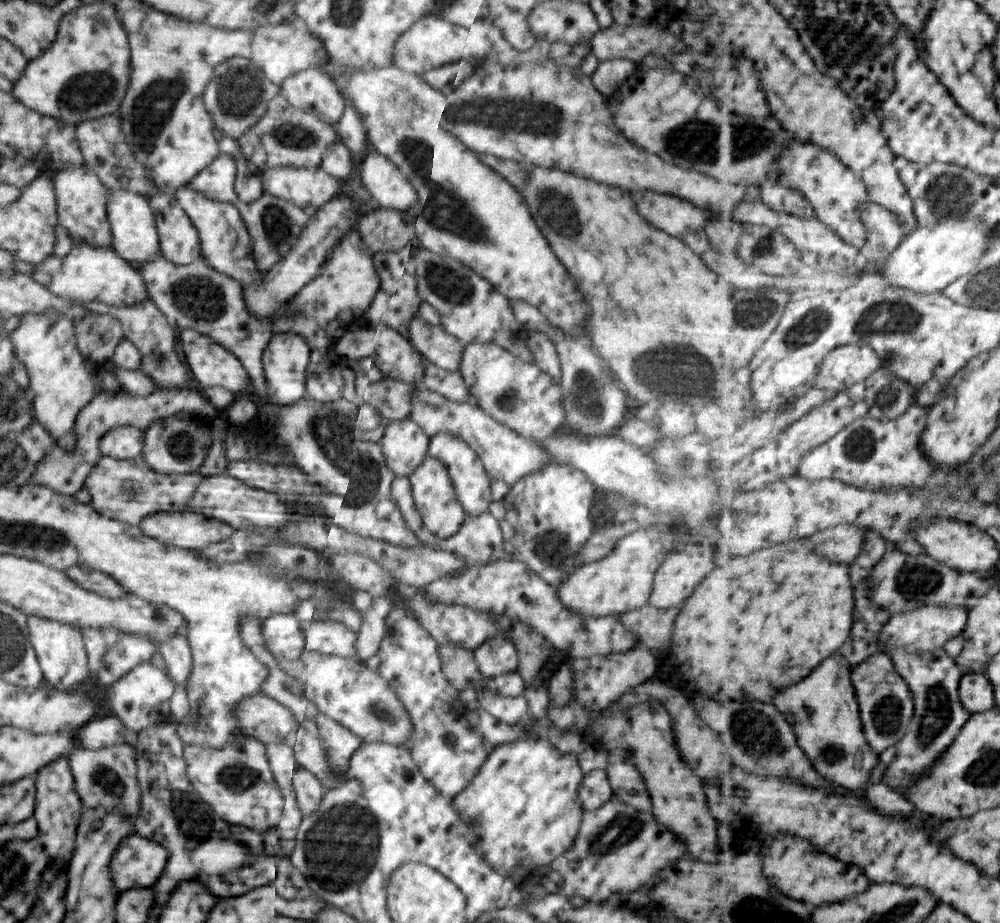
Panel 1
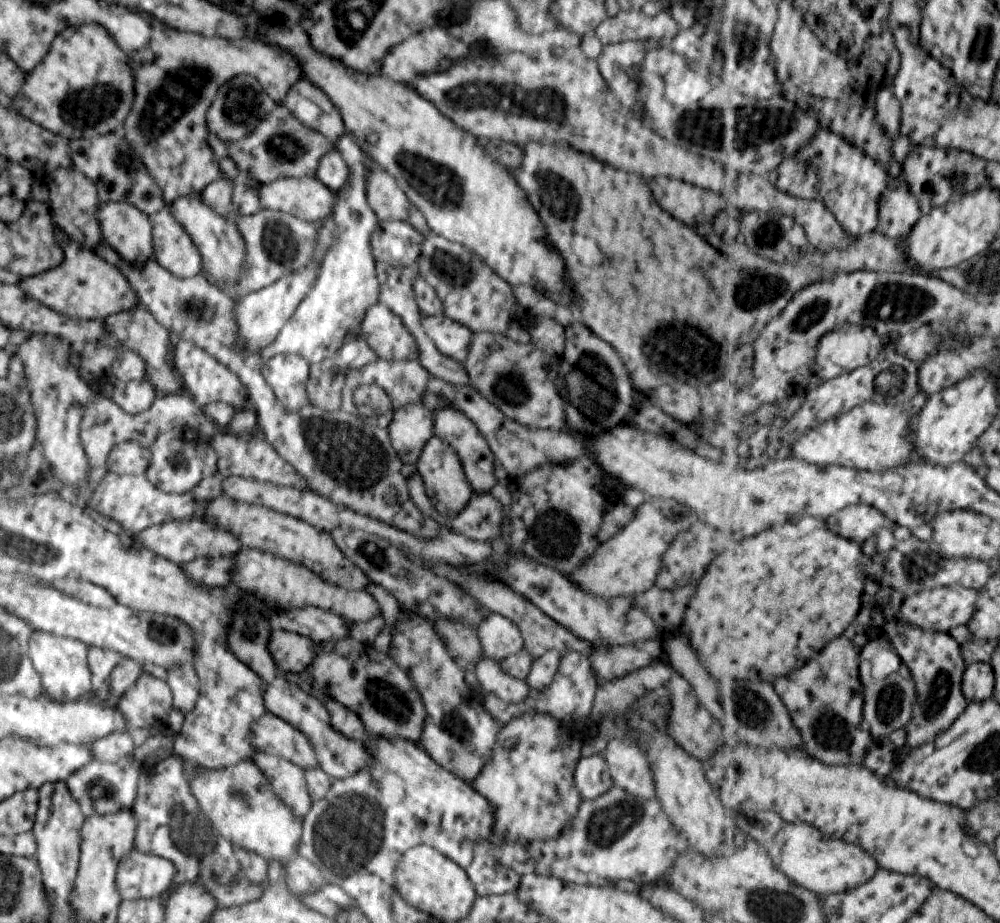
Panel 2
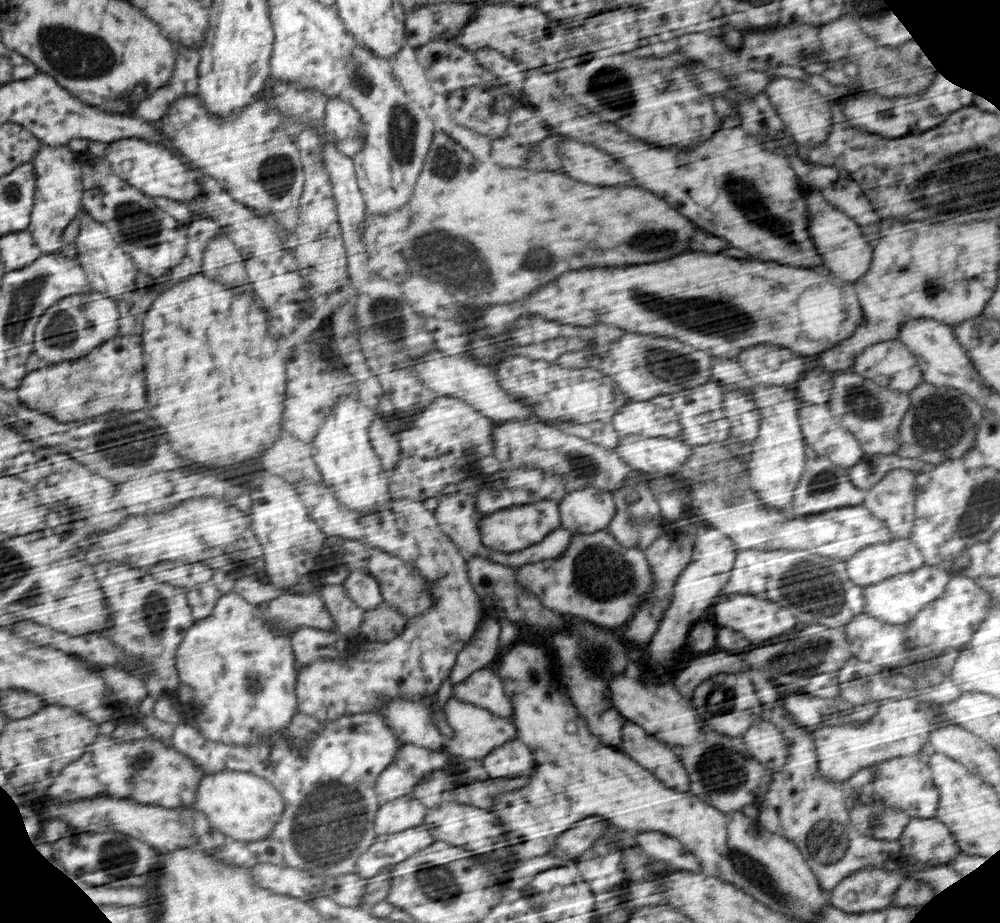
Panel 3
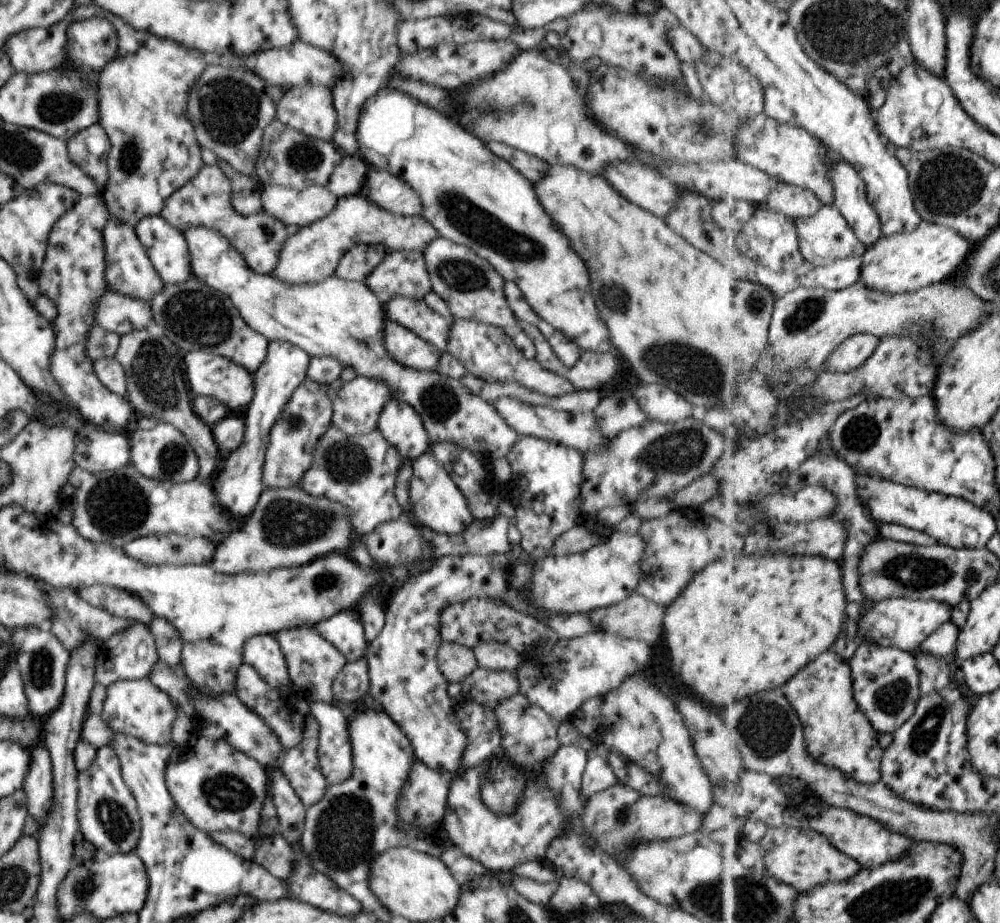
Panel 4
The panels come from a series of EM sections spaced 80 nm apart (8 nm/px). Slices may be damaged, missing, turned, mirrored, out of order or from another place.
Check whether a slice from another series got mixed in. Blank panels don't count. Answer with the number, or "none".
none

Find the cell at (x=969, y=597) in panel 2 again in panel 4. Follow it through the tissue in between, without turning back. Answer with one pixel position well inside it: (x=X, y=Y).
(x=902, y=623)

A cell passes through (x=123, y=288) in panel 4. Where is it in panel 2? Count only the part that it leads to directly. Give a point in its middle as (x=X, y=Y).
(x=125, y=229)

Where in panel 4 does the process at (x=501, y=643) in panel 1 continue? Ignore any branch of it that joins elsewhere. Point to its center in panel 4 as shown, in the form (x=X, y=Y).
(x=491, y=656)

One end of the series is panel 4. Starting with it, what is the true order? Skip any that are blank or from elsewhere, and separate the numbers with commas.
4, 3, 1, 2

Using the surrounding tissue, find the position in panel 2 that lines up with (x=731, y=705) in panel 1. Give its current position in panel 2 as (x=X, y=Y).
(x=734, y=690)

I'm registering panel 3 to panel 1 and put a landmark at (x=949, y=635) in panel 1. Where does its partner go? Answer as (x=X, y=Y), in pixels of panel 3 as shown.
(x=78, y=233)

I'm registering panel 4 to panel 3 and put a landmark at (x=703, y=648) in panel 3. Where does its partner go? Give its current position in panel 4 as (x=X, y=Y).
(x=224, y=437)

